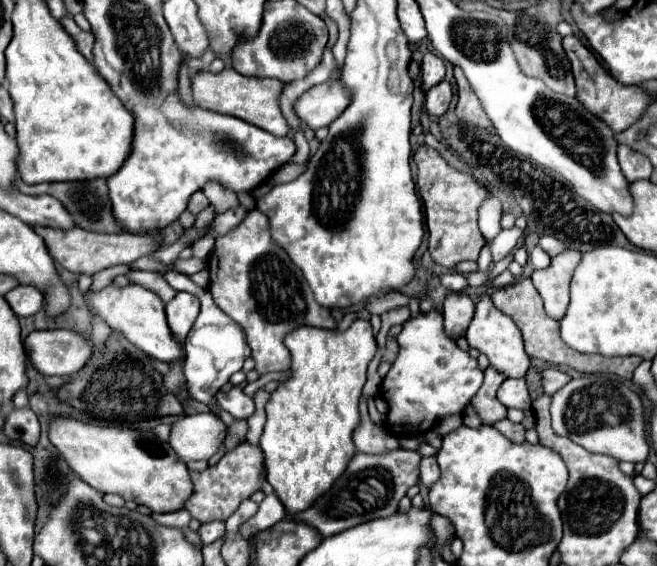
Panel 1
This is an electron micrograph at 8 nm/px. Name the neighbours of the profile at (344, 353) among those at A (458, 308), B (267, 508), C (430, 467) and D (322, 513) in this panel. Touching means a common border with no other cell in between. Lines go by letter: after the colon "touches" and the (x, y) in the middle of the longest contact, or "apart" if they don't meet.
A: apart
B: touches (281, 503)
C: apart
D: touches (329, 489)

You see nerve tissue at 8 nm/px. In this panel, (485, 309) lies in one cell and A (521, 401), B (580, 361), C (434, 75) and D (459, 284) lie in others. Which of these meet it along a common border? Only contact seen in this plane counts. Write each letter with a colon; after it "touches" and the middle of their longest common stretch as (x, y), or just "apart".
A: touches (515, 377)
B: touches (513, 322)
C: apart
D: apart

